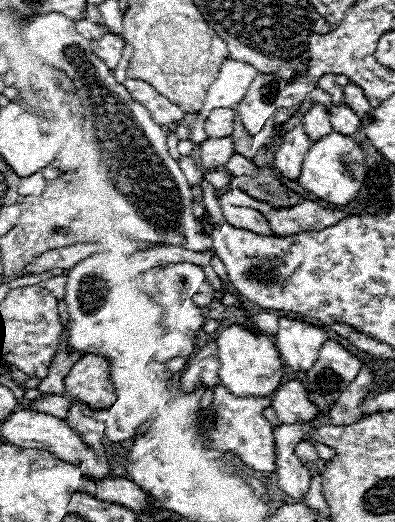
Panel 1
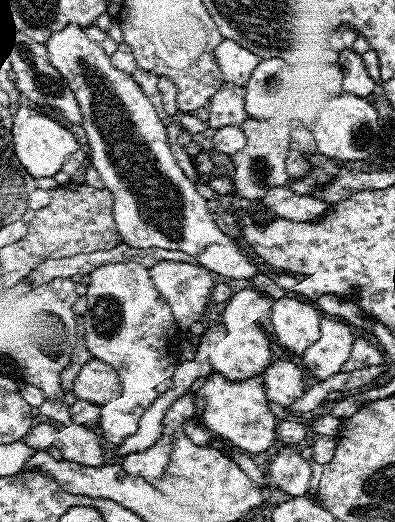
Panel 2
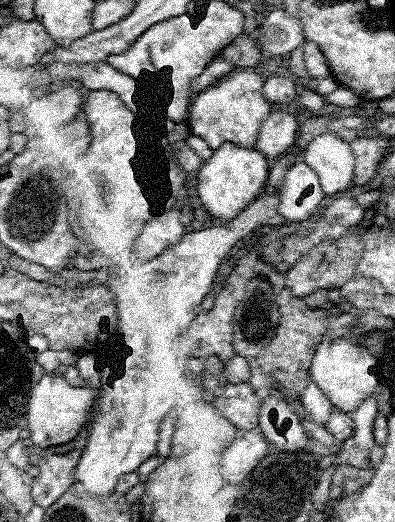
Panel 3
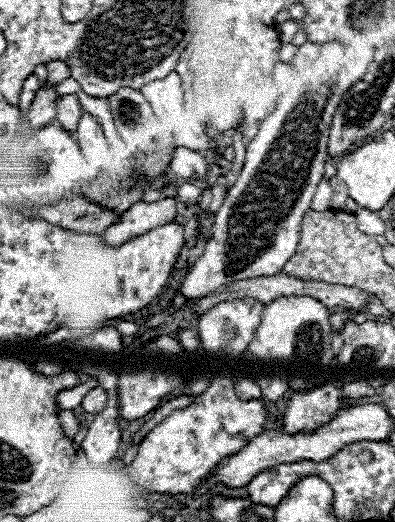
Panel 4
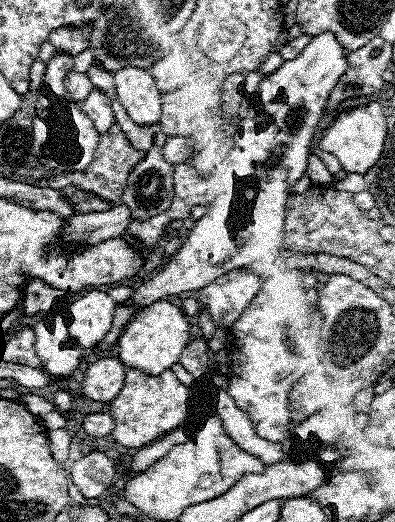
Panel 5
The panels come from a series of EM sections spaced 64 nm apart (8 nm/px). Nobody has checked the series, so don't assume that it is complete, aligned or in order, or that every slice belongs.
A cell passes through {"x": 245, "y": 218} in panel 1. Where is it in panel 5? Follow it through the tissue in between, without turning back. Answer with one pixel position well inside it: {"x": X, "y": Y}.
{"x": 89, "y": 229}

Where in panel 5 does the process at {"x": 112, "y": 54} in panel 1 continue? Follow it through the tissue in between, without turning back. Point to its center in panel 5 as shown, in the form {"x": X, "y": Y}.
{"x": 275, "y": 61}

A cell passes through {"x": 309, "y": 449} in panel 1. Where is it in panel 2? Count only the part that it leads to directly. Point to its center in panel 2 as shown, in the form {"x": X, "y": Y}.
{"x": 289, "y": 433}

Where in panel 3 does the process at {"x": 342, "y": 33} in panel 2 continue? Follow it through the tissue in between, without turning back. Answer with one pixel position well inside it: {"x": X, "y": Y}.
{"x": 347, "y": 476}

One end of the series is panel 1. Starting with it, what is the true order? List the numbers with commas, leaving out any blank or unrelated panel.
1, 4, 2, 5, 3

